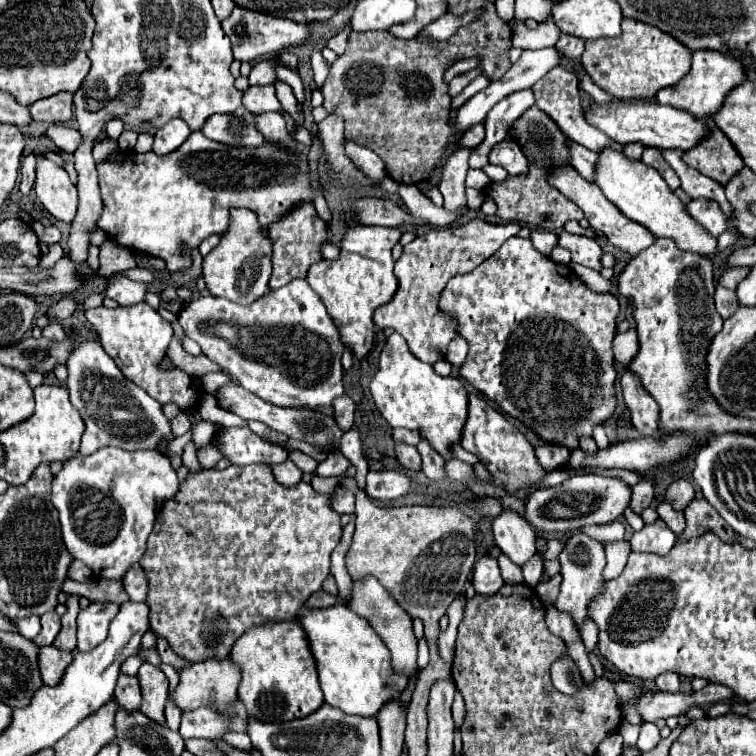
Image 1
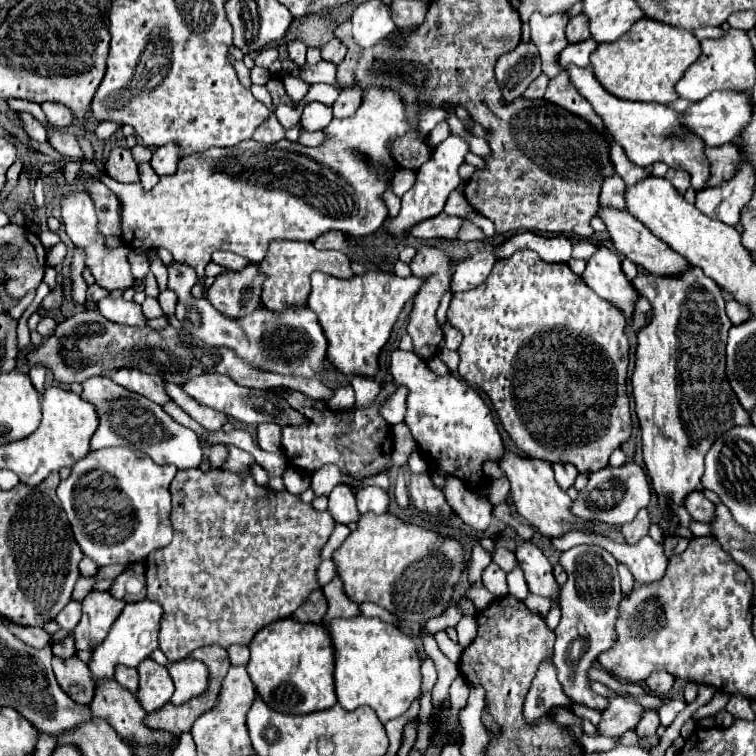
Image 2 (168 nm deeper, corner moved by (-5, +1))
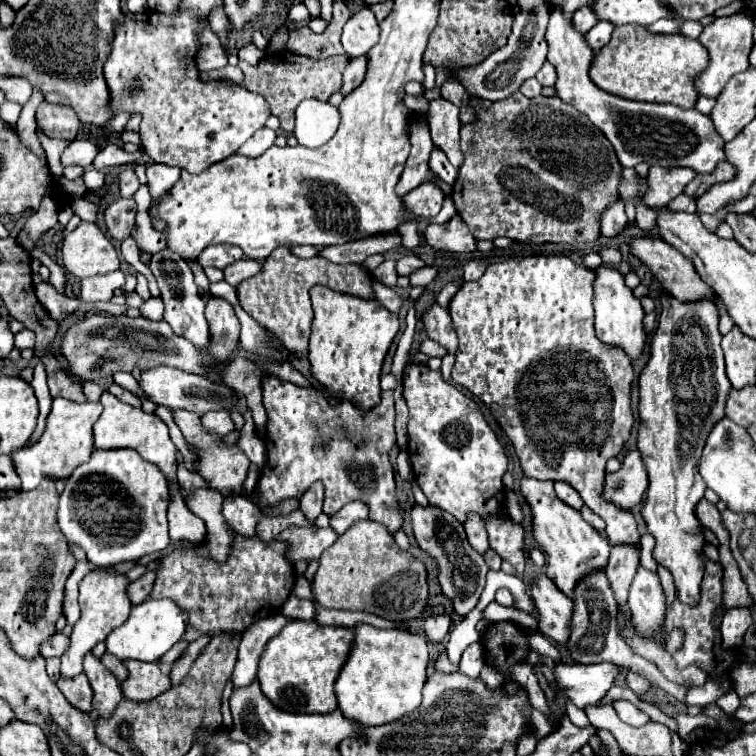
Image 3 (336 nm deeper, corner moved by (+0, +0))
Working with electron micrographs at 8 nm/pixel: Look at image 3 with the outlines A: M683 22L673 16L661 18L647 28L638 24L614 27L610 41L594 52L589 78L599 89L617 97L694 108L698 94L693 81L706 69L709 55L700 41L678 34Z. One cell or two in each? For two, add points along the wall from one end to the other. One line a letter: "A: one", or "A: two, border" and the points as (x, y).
A: two, border (646, 28), (652, 32), (677, 34)

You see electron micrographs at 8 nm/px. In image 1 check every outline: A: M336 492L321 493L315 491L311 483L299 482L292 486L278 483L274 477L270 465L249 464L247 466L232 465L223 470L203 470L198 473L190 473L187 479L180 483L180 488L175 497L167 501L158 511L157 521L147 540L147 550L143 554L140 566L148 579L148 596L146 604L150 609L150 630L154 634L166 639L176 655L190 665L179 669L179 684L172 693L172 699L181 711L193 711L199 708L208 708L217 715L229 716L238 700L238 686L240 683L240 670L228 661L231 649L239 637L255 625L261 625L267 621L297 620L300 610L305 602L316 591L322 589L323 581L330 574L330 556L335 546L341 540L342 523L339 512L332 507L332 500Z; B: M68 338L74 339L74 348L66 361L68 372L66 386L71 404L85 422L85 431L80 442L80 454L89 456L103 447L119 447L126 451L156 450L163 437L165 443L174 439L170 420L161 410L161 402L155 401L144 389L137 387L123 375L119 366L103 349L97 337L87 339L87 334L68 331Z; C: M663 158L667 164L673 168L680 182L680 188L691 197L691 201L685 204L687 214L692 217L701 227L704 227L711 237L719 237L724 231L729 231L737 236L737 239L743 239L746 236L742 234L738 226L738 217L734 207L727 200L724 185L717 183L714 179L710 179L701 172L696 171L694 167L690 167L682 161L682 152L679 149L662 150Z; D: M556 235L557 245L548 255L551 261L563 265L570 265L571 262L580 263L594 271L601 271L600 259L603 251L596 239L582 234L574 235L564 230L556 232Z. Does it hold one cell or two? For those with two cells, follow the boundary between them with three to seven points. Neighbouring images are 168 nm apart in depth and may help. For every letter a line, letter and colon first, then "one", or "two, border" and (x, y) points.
A: two, border (227, 660), (210, 658), (190, 664)
B: one
C: two, border (692, 200), (697, 197), (703, 197), (714, 201), (725, 218), (726, 230)
D: two, border (557, 245), (563, 246), (570, 253), (572, 261)

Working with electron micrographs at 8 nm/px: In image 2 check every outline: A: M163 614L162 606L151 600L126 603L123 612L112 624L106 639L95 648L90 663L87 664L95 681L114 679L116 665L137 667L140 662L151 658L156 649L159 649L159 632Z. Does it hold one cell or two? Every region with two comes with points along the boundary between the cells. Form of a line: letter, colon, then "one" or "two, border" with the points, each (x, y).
A: one

